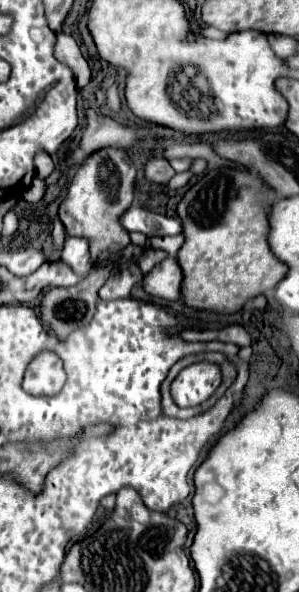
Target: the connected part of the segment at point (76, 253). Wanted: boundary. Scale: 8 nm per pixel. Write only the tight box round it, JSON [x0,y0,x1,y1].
[62,238,90,272]

